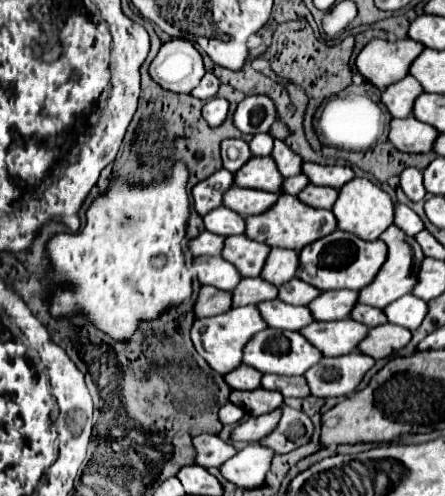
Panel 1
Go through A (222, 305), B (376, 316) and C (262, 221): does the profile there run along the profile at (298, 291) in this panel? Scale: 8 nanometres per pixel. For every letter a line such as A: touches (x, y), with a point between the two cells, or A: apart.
A: apart
B: apart
C: apart

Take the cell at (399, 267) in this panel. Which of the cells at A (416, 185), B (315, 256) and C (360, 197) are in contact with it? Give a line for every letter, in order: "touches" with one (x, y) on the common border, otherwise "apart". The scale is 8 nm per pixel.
A: apart
B: touches (380, 266)
C: touches (384, 230)

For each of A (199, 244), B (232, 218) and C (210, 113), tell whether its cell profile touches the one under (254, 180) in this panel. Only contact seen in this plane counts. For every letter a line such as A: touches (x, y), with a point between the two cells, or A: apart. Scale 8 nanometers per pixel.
A: apart
B: apart
C: apart

